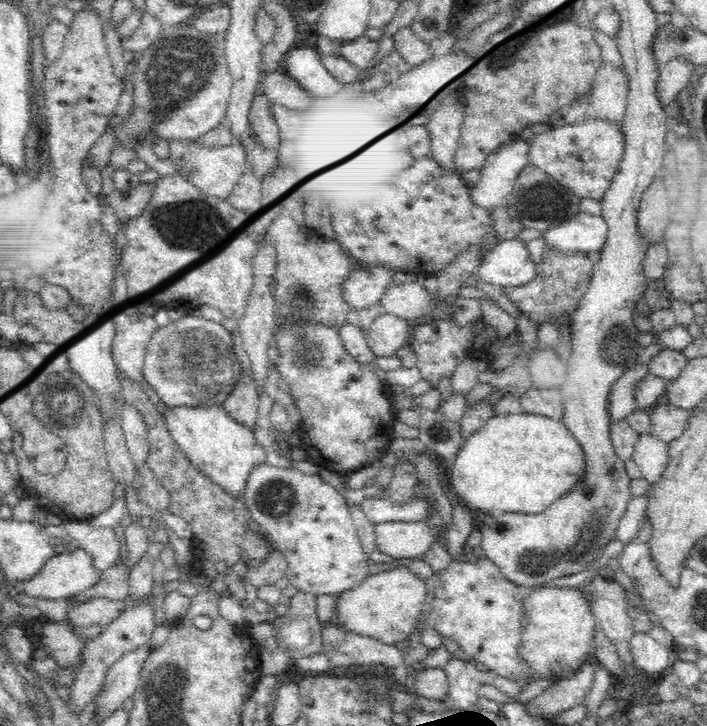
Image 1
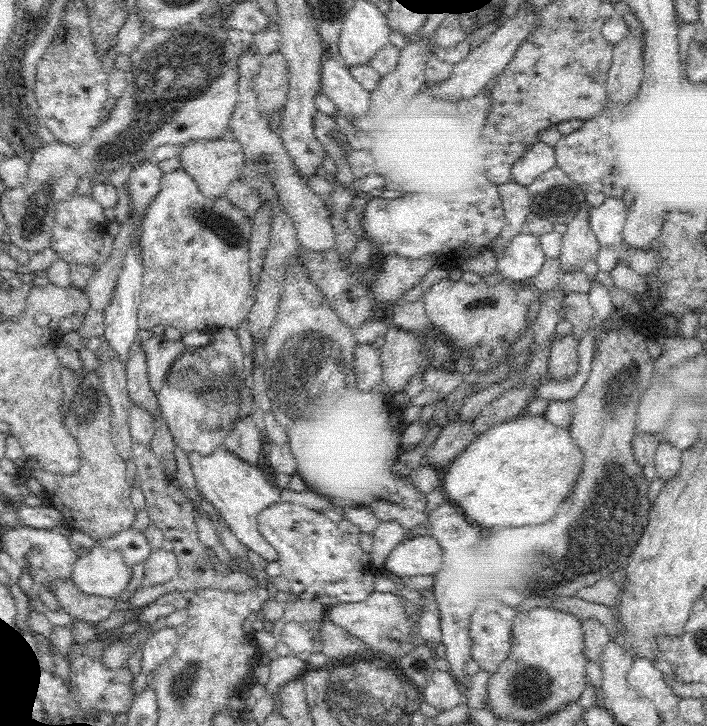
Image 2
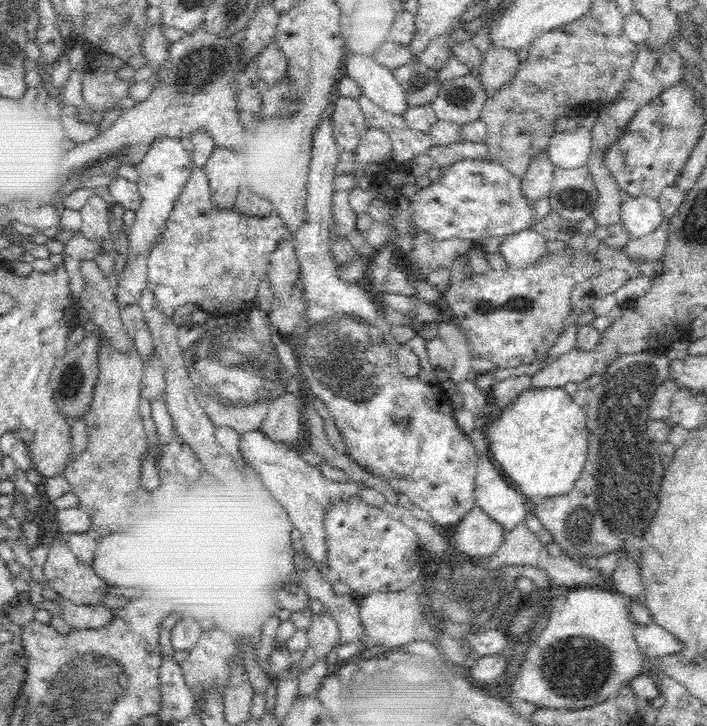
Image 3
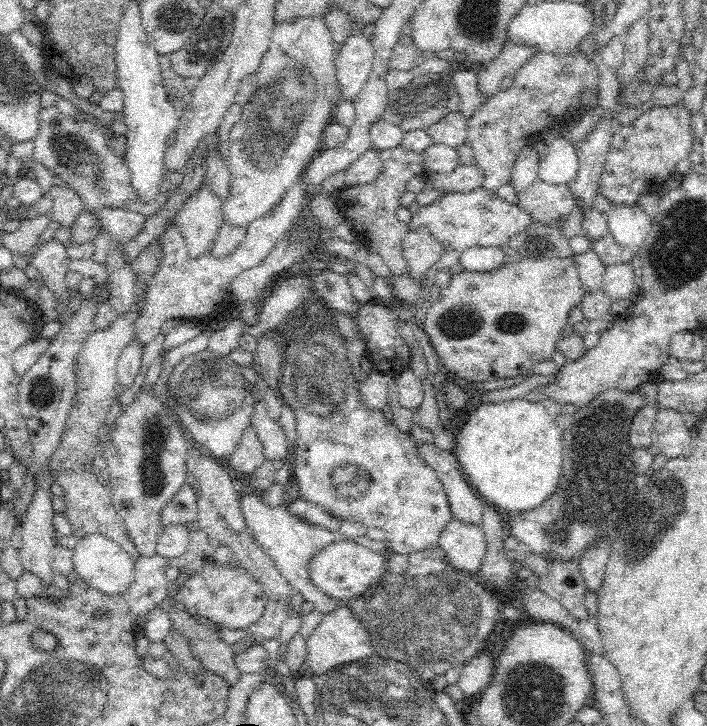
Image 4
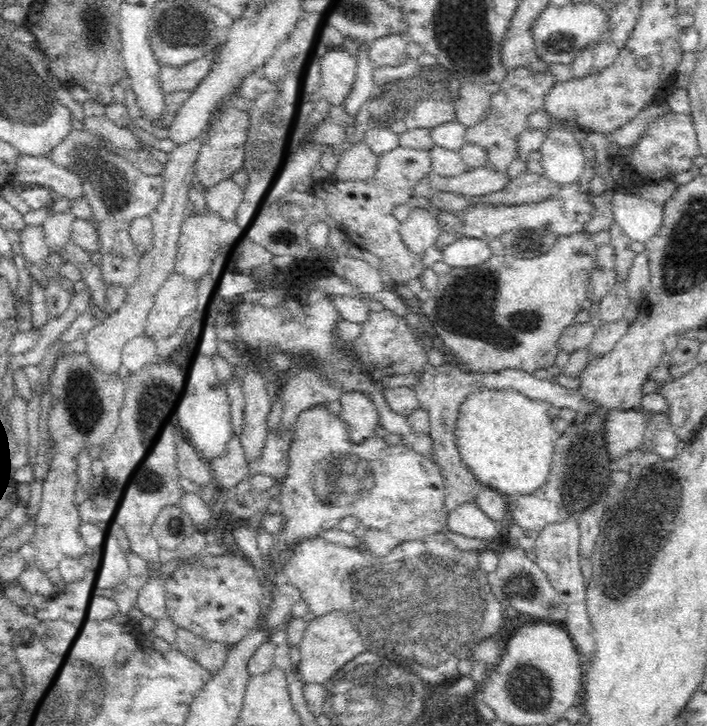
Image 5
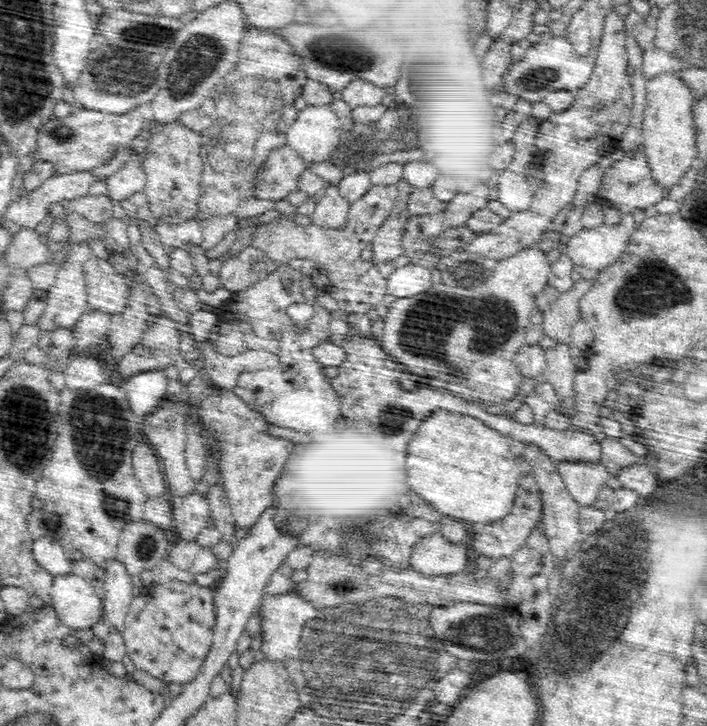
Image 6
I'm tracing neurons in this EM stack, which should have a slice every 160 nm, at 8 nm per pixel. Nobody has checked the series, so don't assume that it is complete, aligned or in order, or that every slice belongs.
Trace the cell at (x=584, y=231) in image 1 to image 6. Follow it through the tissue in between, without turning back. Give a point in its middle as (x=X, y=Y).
(x=596, y=249)

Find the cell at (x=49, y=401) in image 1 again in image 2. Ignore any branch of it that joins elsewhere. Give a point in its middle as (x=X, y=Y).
(x=97, y=501)

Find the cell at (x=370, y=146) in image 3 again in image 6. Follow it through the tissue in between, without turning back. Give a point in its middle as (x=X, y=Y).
(x=331, y=212)

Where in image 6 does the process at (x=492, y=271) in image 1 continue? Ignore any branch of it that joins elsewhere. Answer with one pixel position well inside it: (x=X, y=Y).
(x=407, y=280)

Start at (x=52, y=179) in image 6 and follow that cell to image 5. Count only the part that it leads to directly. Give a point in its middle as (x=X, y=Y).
(x=33, y=172)

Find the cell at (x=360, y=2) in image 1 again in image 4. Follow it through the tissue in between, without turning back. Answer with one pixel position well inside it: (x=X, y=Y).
(x=354, y=61)

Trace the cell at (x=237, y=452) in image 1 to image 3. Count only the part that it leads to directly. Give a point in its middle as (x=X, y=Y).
(x=300, y=487)

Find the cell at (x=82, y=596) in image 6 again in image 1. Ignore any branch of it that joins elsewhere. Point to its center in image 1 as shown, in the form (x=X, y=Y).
(x=67, y=575)

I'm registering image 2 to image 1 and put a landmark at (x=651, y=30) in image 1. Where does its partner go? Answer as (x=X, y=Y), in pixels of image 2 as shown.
(x=666, y=32)

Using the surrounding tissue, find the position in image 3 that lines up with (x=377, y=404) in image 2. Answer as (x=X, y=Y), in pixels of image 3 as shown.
(x=424, y=378)

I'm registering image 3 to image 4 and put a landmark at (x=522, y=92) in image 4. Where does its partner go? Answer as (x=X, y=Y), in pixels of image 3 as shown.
(x=542, y=71)

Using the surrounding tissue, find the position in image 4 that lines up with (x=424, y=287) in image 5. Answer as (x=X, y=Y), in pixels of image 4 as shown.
(x=431, y=290)

